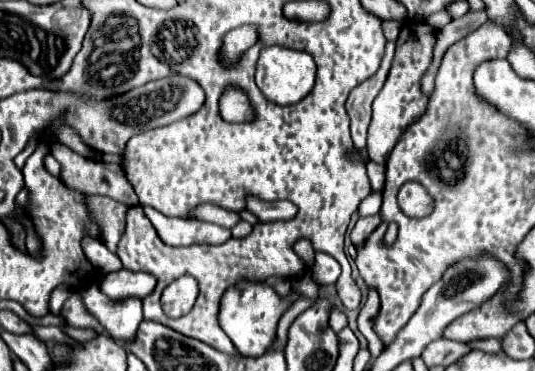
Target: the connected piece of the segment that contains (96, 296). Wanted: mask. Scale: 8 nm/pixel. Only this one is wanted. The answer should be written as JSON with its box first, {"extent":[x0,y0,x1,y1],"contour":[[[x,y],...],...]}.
{"extent":[83,288,143,342],"contour":[[[87,288],[83,292],[83,302],[115,340],[127,342],[135,338],[137,328],[143,320],[139,298],[125,298],[121,302],[113,302],[97,288]]]}

